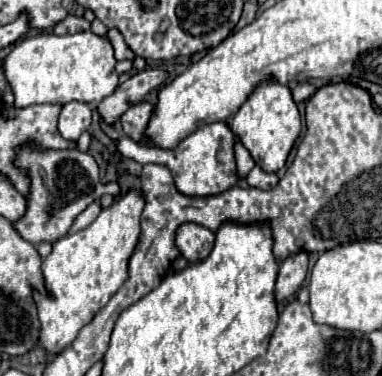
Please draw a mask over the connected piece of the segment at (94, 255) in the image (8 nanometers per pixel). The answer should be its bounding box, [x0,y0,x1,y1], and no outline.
[34,189,144,355]

